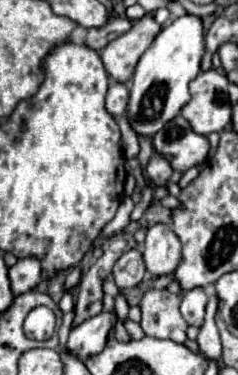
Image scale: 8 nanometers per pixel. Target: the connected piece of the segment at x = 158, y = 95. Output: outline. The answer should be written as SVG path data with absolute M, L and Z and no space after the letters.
M182 16L176 18L172 24L164 26L160 34L154 38L150 48L142 54L130 90L128 102L128 122L138 136L152 138L166 122L174 120L182 106L190 102L190 82L200 74L200 60L204 54L204 30L202 20L198 16Z

